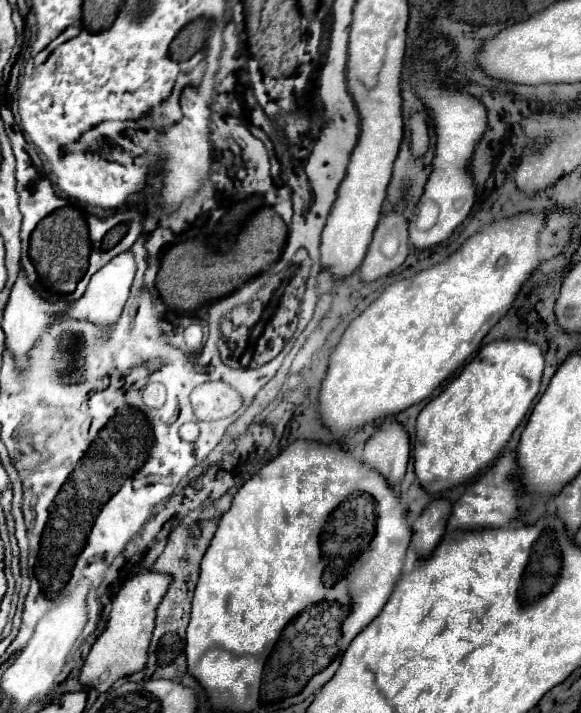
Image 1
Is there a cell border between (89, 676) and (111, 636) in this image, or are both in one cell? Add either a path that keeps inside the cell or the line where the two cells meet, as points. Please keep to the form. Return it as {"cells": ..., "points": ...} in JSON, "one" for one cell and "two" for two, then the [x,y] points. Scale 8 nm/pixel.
{"cells":"one","points":[[106,658]]}

